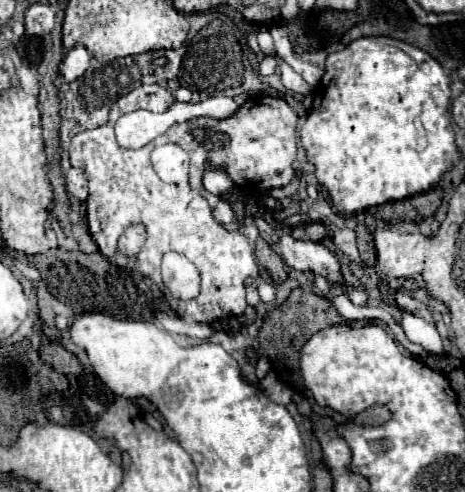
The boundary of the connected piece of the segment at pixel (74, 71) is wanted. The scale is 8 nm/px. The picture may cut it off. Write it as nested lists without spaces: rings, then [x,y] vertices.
[[[73,47],[71,51],[67,51],[63,61],[63,71],[61,71],[63,81],[69,83],[81,77],[89,69],[89,61],[91,61],[91,55],[87,53],[85,47]]]

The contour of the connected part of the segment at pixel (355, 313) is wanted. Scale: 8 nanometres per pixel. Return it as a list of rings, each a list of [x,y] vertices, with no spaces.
[[[333,285],[333,303],[335,303],[335,307],[337,307],[337,311],[345,317],[345,319],[379,319],[379,321],[385,321],[385,323],[393,323],[393,317],[387,313],[387,311],[383,311],[383,309],[379,309],[379,307],[357,307],[357,305],[353,305],[349,299],[347,299],[347,295],[345,295],[345,291],[339,287],[339,285]]]

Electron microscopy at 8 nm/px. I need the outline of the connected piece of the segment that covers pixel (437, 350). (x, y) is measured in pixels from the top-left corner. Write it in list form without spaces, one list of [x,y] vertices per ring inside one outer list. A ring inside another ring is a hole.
[[[405,313],[403,321],[401,321],[401,327],[403,327],[409,341],[419,343],[423,349],[427,349],[433,355],[445,355],[443,341],[441,341],[441,337],[439,337],[439,333],[433,325],[425,323],[423,319],[419,319],[411,313]]]

